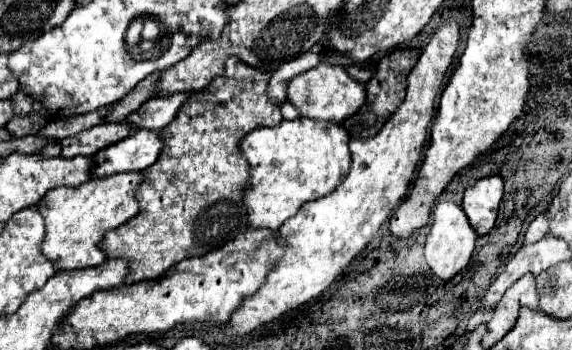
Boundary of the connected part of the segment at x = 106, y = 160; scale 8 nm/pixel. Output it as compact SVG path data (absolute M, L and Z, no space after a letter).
M139 129L131 137L109 145L95 153L95 177L123 173L123 171L145 171L151 167L163 151L161 131Z

